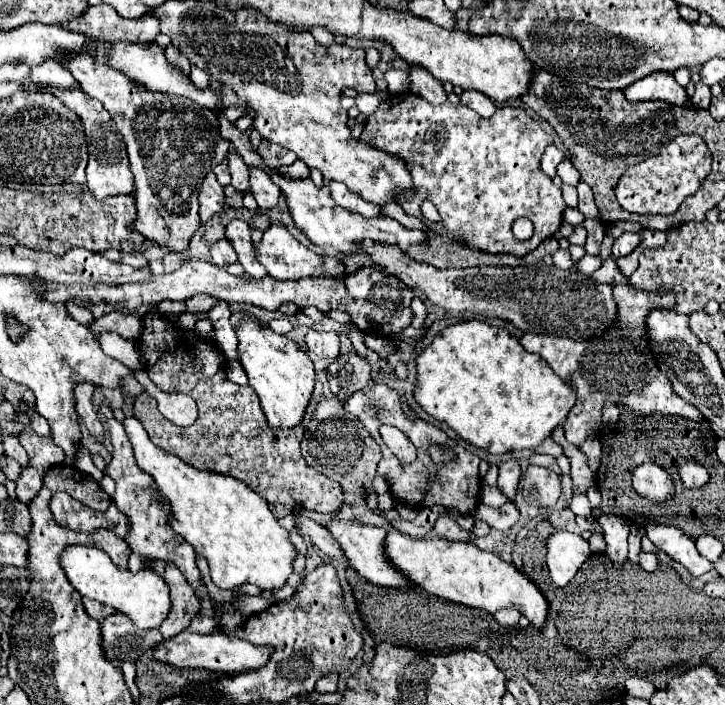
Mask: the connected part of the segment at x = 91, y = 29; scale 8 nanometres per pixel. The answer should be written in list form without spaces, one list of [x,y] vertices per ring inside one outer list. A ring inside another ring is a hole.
[[[101,3],[97,7],[89,7],[85,15],[69,21],[69,31],[85,31],[87,37],[103,39],[109,43],[131,41],[131,43],[151,43],[159,35],[159,19],[157,17],[141,17],[141,19],[123,19],[117,11]]]

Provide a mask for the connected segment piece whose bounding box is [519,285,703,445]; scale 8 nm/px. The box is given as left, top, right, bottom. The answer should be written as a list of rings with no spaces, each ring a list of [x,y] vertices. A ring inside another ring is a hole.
[[[615,285],[613,297],[619,309],[619,323],[601,339],[591,341],[573,341],[569,337],[553,337],[553,335],[535,335],[523,333],[519,343],[529,351],[541,355],[549,367],[565,379],[577,395],[573,409],[569,411],[567,421],[563,423],[565,439],[573,445],[581,445],[591,433],[601,427],[601,409],[605,401],[623,403],[625,407],[637,413],[663,413],[663,415],[679,415],[691,421],[703,419],[701,411],[687,401],[683,401],[671,387],[671,381],[659,371],[653,353],[649,353],[649,341],[645,337],[645,317],[651,309],[675,307],[675,295],[661,287],[659,293],[637,291],[629,285]]]

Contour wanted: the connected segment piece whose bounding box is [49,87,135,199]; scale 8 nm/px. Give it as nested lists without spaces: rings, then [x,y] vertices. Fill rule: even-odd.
[[[79,87],[75,91],[61,91],[61,89],[51,89],[65,107],[77,113],[85,127],[85,137],[87,137],[87,149],[89,149],[89,163],[87,163],[87,187],[93,193],[95,199],[105,199],[113,195],[131,195],[133,193],[133,173],[129,169],[129,159],[125,151],[125,143],[121,139],[121,133],[117,131],[111,115],[101,107],[101,101],[85,95]]]

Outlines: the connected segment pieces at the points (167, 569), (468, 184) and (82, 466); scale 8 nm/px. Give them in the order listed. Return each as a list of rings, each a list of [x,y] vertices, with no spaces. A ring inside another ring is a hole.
[[[155,561],[151,565],[151,569],[157,571],[165,579],[165,583],[169,585],[169,589],[171,589],[171,601],[173,601],[173,605],[171,605],[169,617],[159,627],[163,639],[171,639],[171,637],[175,637],[177,633],[181,633],[181,631],[185,631],[189,627],[189,623],[193,621],[193,617],[201,609],[201,599],[195,595],[193,587],[185,581],[183,573],[175,565]]]
[[[411,93],[409,97],[393,95],[387,101],[383,101],[379,109],[367,119],[359,139],[387,153],[395,153],[403,157],[403,161],[407,163],[407,169],[415,185],[415,193],[409,195],[409,199],[399,201],[407,215],[421,219],[437,235],[445,235],[445,237],[459,235],[461,239],[457,243],[469,249],[487,251],[487,253],[511,253],[523,257],[529,251],[537,249],[537,245],[543,239],[553,237],[553,233],[561,227],[563,211],[565,211],[561,189],[555,187],[551,177],[547,177],[541,171],[541,163],[539,163],[545,147],[551,145],[553,139],[521,107],[499,107],[493,117],[481,119],[473,109],[465,105],[451,105],[449,101],[441,105],[431,105],[429,101]],[[425,199],[437,207],[443,219],[441,223],[431,223],[423,217],[421,203]],[[519,217],[527,217],[533,221],[533,237],[527,241],[517,239],[511,231],[513,221]]]
[[[81,447],[79,451],[81,451],[81,453],[77,455],[77,457],[79,457],[79,459],[77,459],[77,469],[79,469],[81,473],[89,475],[91,479],[97,479],[97,483],[99,483],[99,481],[101,481],[101,477],[103,477],[103,471],[99,471],[99,469],[93,465],[93,461],[91,461],[91,457],[89,457],[87,447]]]

